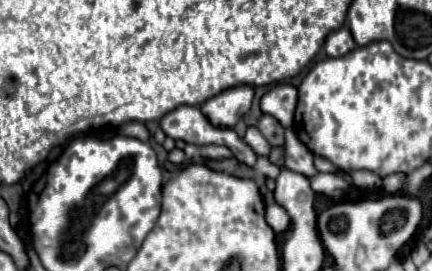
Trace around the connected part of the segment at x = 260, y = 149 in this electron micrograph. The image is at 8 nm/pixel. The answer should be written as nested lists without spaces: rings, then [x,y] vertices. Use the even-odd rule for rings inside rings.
[[[249,127],[249,129],[247,129],[245,143],[249,143],[257,155],[269,155],[269,151],[271,151],[269,141],[261,135],[261,131],[259,131],[257,127]]]

